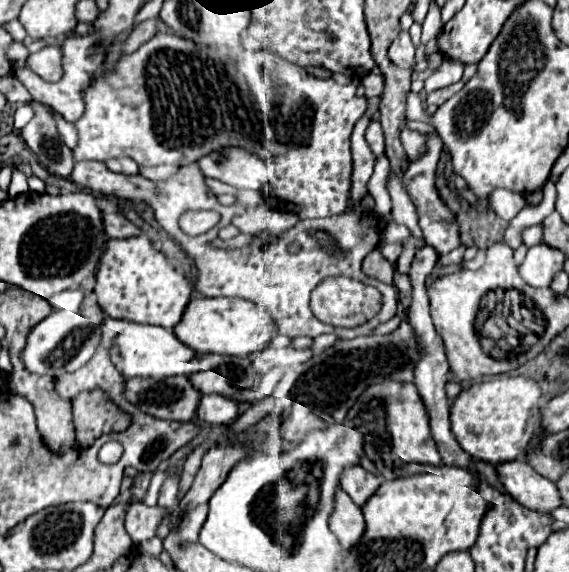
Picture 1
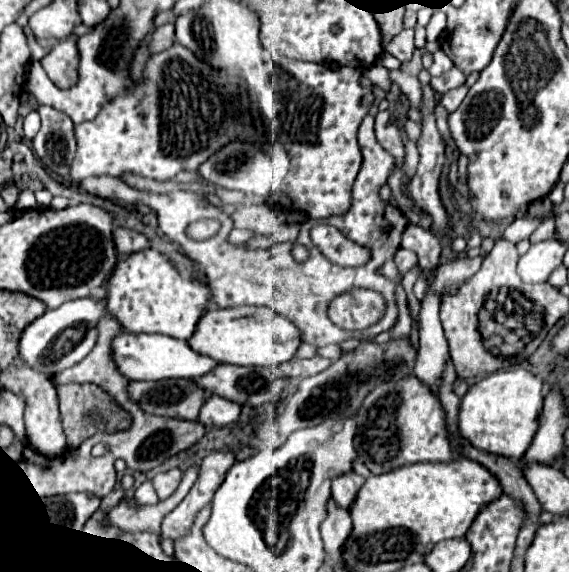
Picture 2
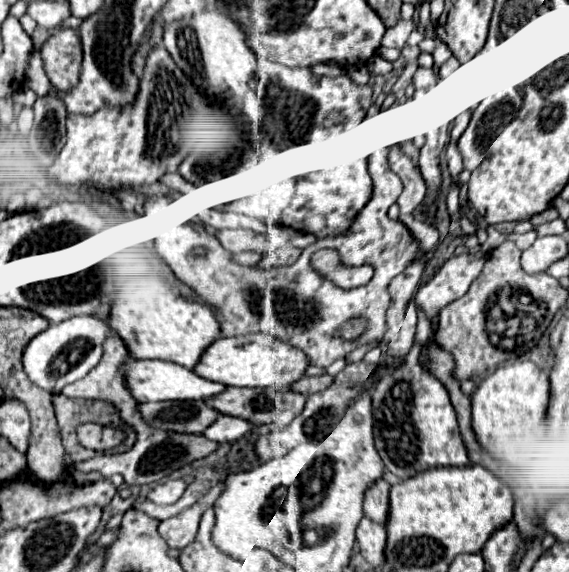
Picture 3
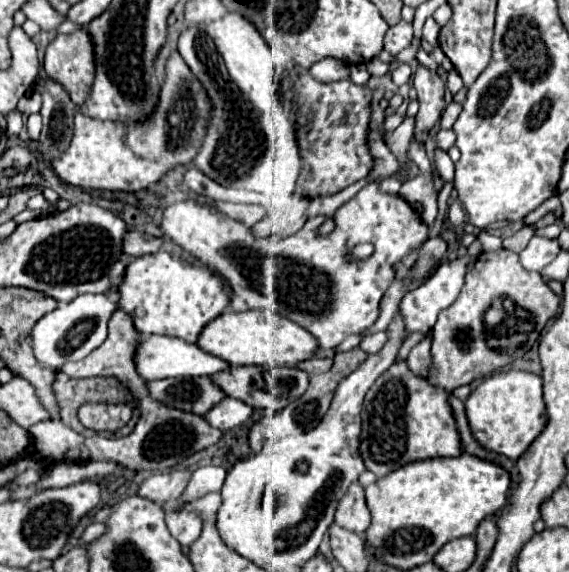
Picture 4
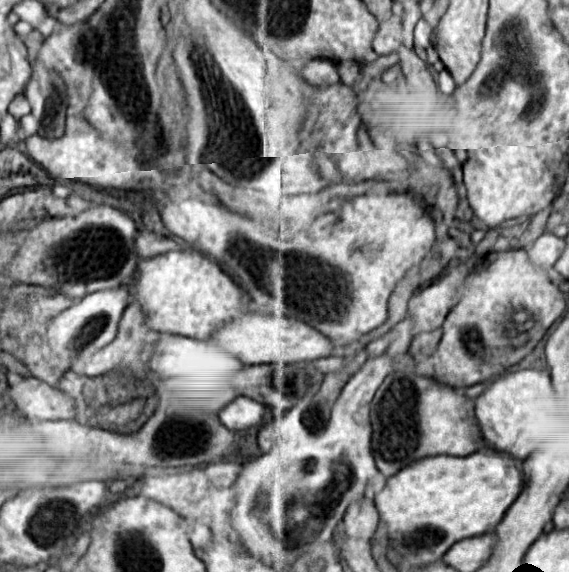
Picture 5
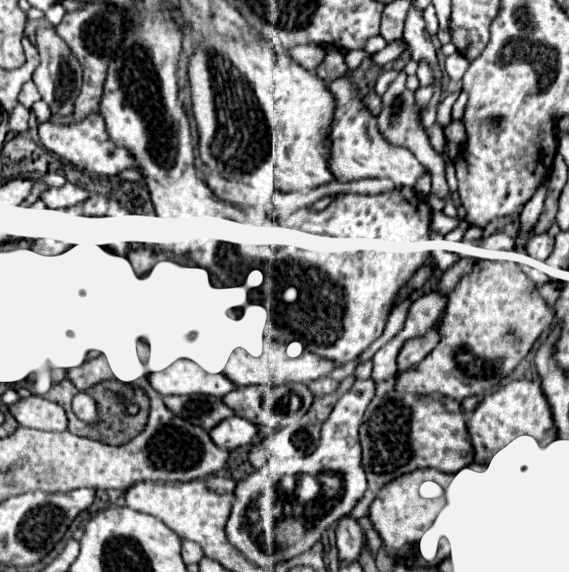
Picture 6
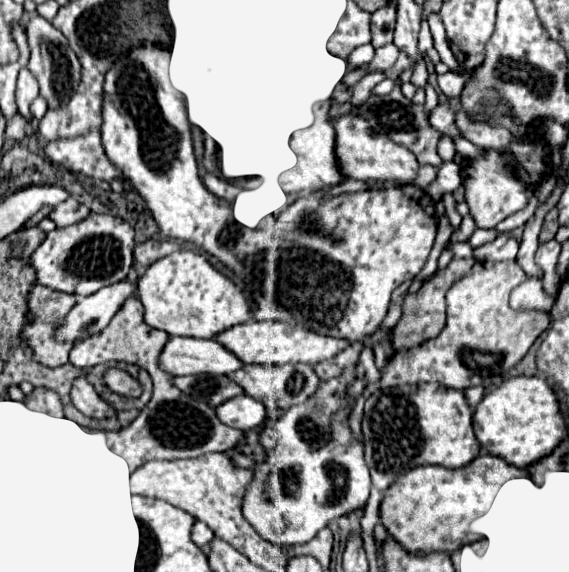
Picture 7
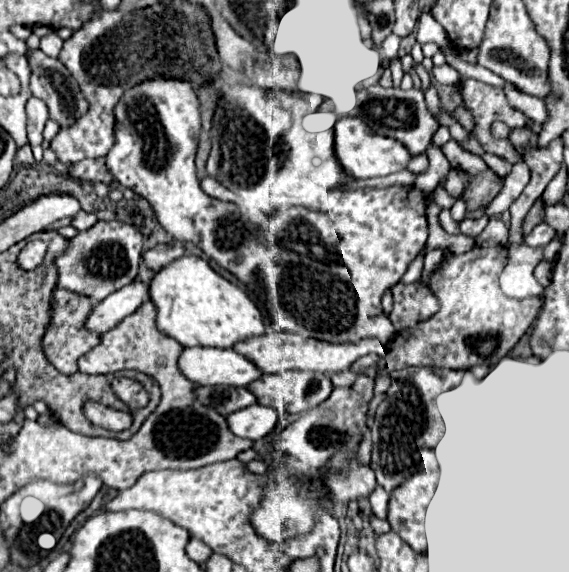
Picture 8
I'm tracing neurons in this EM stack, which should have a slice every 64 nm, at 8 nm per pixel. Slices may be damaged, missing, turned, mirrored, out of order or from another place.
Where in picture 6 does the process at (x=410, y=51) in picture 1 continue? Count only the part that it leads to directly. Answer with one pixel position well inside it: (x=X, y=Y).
(x=394, y=20)

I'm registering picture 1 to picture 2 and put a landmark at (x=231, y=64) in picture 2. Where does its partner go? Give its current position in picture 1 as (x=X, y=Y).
(x=221, y=55)

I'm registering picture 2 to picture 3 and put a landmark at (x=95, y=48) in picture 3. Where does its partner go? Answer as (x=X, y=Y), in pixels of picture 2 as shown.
(x=101, y=53)

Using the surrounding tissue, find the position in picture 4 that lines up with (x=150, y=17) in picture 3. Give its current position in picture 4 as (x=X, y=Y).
(x=163, y=17)

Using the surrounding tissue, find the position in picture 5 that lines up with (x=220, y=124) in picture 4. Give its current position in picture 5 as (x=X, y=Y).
(x=212, y=125)

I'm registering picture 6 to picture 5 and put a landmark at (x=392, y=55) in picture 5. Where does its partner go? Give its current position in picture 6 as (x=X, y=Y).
(x=402, y=42)

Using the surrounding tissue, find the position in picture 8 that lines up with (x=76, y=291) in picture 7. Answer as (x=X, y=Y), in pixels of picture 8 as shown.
(x=85, y=296)

